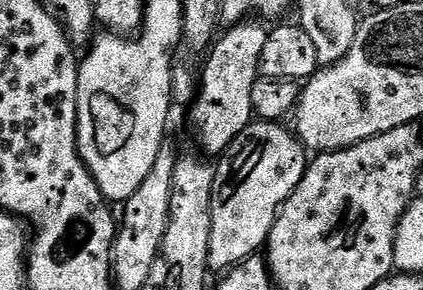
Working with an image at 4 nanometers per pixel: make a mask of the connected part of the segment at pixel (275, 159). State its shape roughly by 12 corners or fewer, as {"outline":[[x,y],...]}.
{"outline":[[252,121],[218,155],[208,267],[266,247],[309,154]]}

